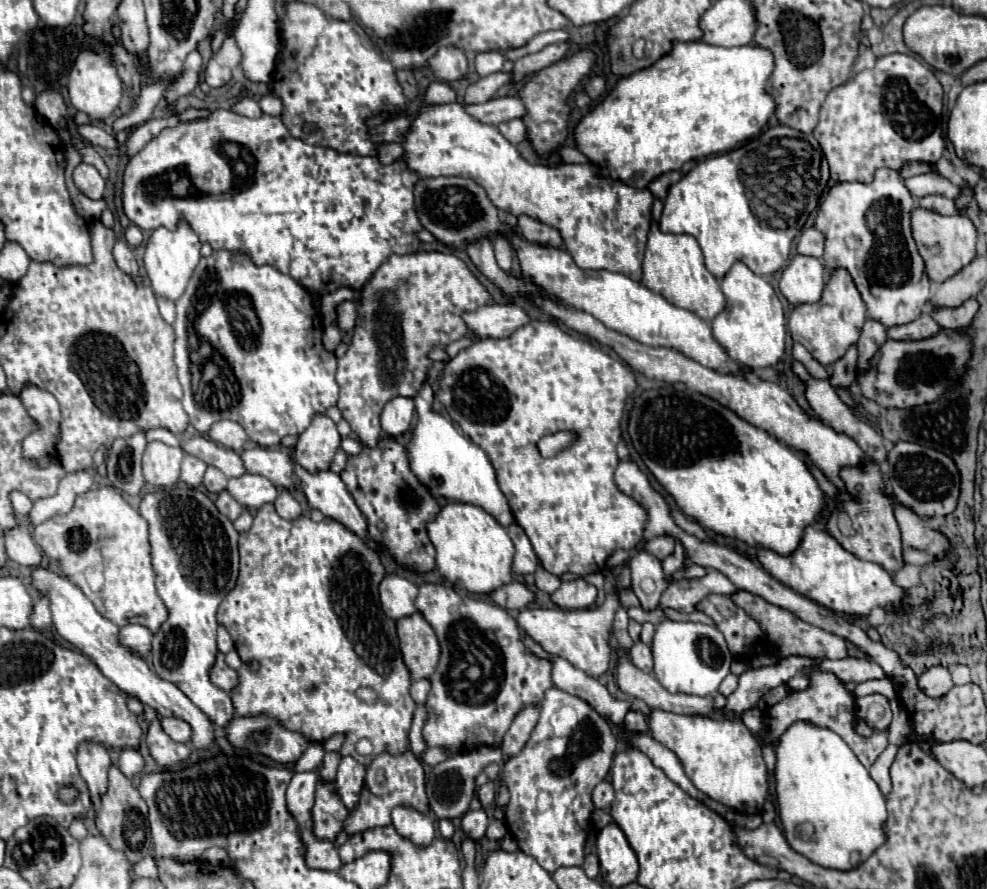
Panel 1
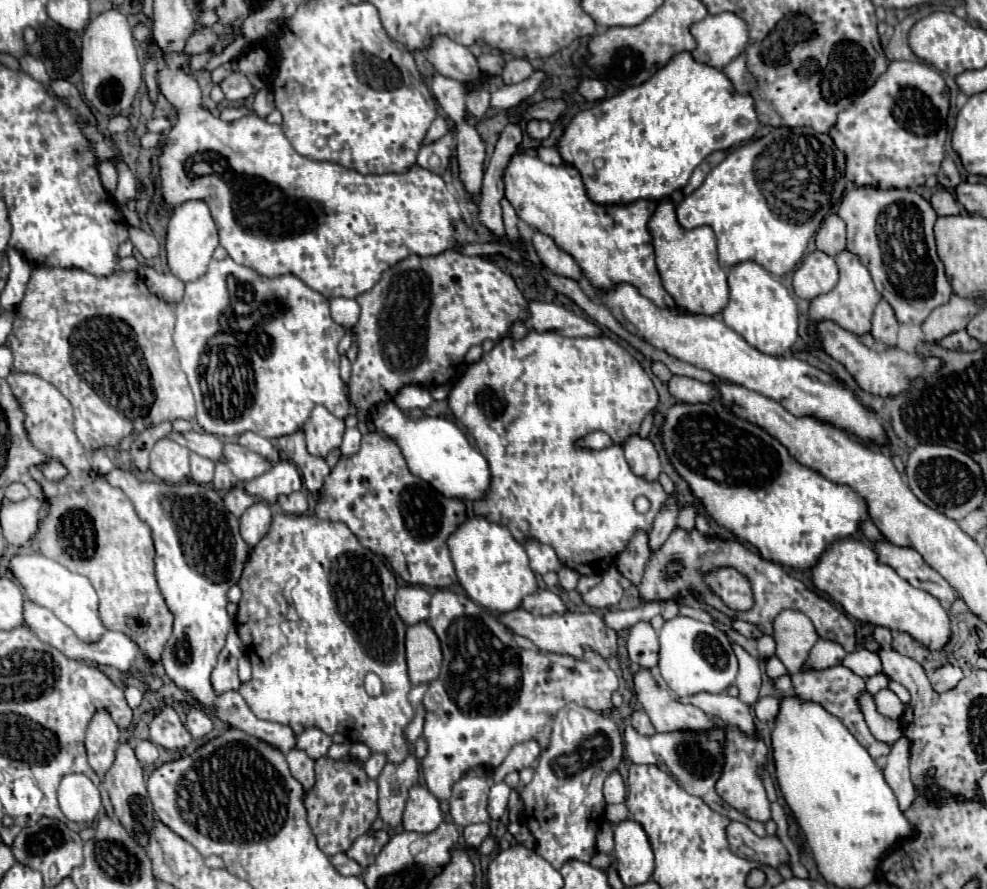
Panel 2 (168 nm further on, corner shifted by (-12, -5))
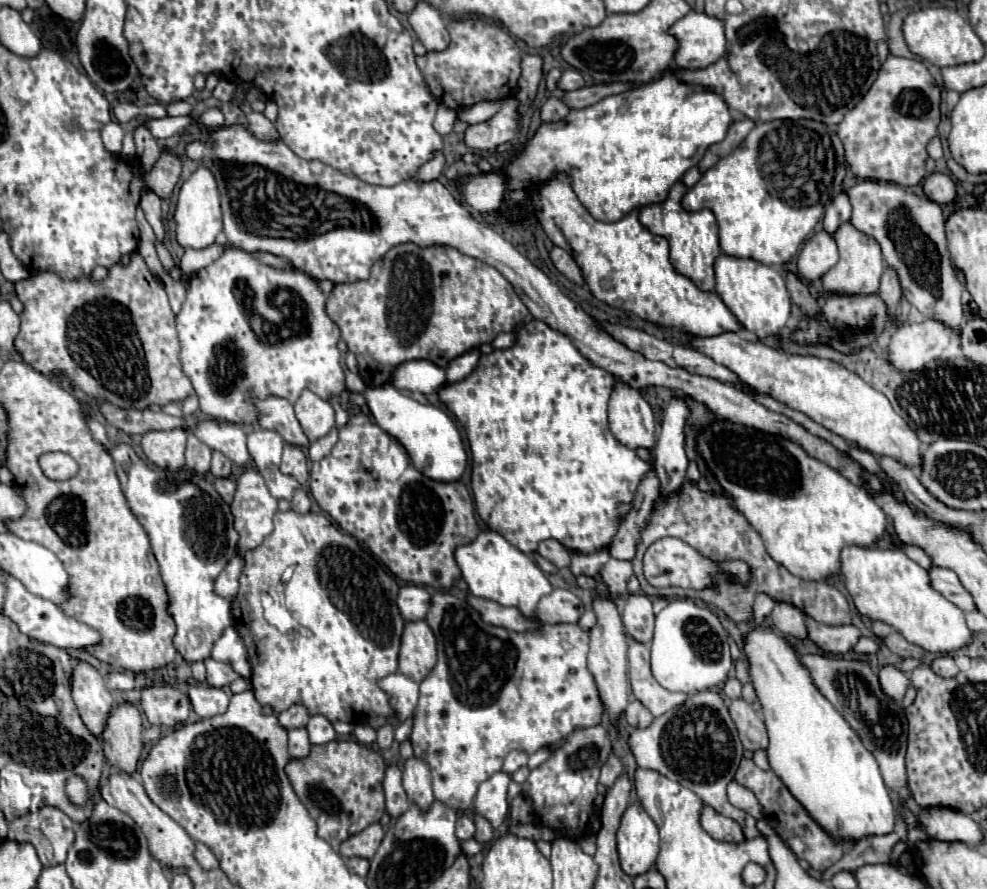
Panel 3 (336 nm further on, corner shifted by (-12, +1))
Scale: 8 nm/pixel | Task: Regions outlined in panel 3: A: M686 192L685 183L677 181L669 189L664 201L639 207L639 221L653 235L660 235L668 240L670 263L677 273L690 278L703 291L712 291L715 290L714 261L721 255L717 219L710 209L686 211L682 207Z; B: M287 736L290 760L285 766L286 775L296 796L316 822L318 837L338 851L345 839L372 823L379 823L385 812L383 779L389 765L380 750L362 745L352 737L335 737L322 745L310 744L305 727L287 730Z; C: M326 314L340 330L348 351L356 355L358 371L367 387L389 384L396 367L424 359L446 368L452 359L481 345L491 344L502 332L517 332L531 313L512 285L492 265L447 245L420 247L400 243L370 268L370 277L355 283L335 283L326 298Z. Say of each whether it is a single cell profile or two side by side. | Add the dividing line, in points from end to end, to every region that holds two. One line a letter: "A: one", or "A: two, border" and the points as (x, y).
A: one
B: two, border (311, 744), (310, 751), (305, 756), (302, 758), (290, 758)
C: one

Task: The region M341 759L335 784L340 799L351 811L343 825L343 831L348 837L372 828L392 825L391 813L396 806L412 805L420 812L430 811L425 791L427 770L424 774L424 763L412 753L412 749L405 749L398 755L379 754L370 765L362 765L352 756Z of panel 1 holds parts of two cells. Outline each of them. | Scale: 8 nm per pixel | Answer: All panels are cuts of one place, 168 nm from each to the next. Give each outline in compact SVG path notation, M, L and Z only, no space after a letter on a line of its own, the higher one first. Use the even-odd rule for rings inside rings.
M405 749L398 755L382 753L376 756L370 765L365 765L365 778L360 791L357 808L353 809L344 821L343 831L348 837L366 830L392 825L392 809L400 805L412 805L420 812L430 811L425 791L427 770L419 757L412 753L412 749Z
M352 756L341 758L335 776L338 795L350 811L357 808L365 778L365 765Z

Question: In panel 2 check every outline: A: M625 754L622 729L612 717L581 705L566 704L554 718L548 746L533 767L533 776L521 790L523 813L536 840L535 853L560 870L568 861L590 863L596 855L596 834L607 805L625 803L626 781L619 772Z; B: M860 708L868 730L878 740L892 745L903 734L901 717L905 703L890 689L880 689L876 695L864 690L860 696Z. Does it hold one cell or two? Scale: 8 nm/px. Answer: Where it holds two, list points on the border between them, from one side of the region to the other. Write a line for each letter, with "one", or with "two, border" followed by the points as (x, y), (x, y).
A: two, border (618, 770), (613, 770), (604, 779), (602, 794), (607, 804)
B: two, border (873, 696), (875, 708), (883, 716), (900, 722)

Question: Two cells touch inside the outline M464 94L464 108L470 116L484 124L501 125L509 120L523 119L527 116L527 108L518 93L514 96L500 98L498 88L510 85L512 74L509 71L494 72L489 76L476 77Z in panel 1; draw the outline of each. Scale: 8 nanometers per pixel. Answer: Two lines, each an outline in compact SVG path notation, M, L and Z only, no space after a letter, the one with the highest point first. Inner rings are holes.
M501 71L475 79L476 82L472 79L470 86L465 90L464 101L467 104L483 103L492 97L498 96L499 92L496 92L496 90L502 88L504 84L510 85L512 74L510 71Z
M518 93L514 96L500 98L501 95L492 97L483 103L464 104L464 108L470 116L484 124L501 125L509 120L523 119L527 116L527 108Z

